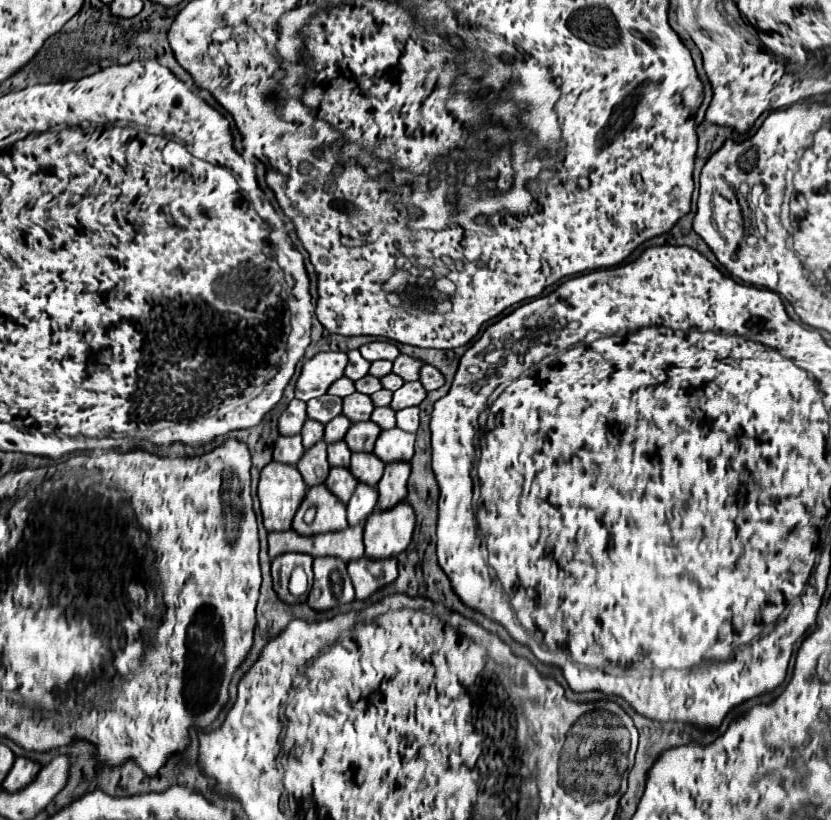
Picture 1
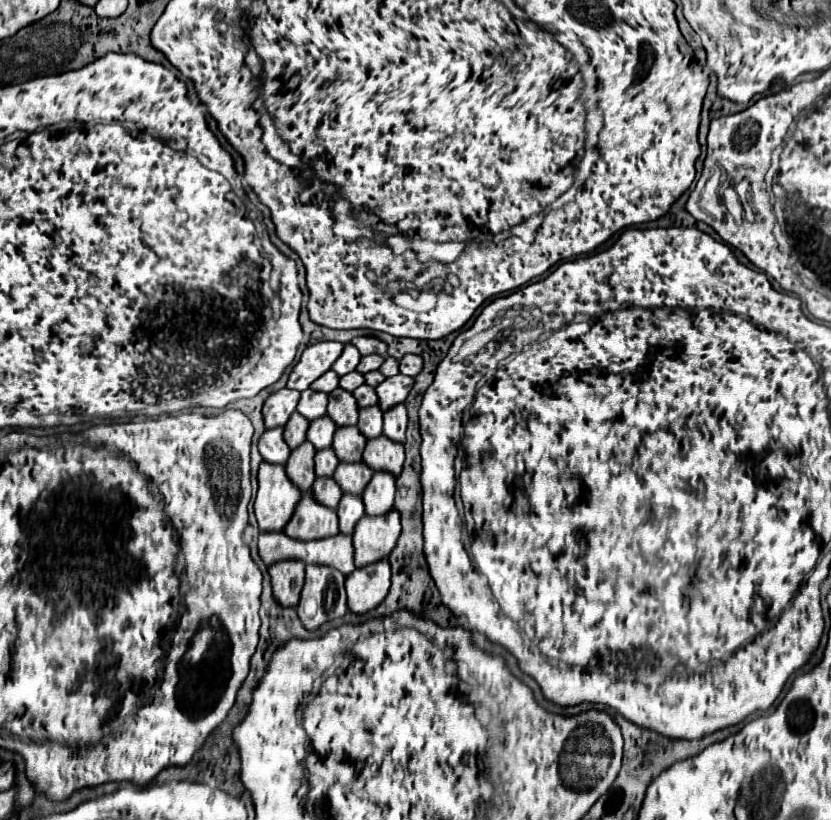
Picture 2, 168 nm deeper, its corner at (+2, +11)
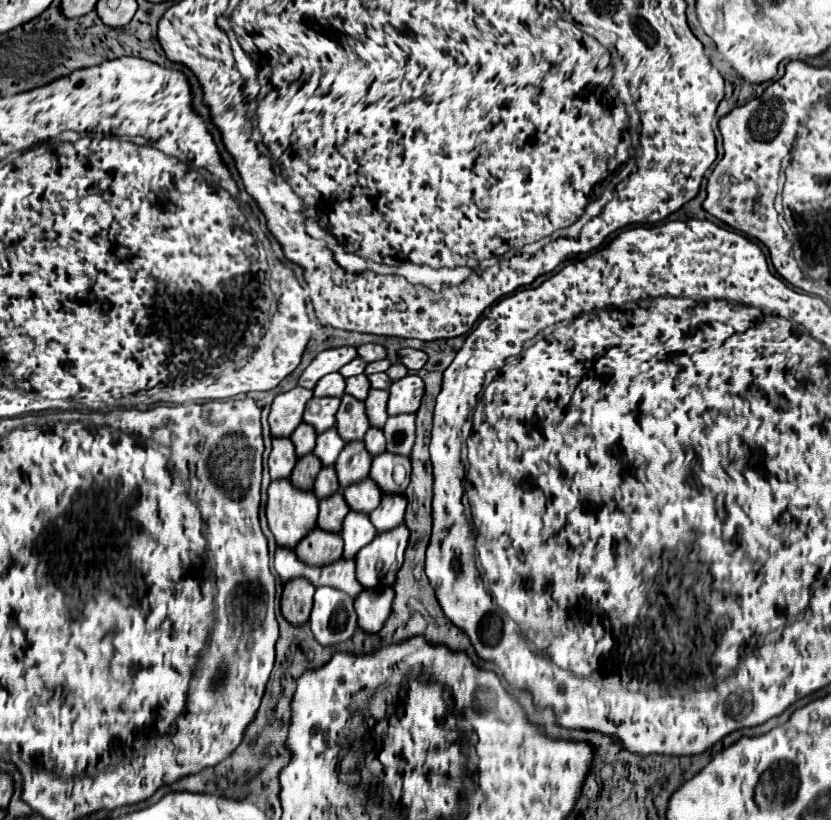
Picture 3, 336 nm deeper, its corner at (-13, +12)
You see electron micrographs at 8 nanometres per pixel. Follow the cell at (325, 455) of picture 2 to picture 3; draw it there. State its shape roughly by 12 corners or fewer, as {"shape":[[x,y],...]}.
{"shape":[[332,466],[322,468],[314,494],[318,500],[338,492],[338,478]]}

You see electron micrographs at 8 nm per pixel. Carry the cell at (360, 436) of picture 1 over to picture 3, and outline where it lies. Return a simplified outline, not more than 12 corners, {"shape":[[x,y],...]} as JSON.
{"shape":[[346,444],[334,464],[344,488],[368,478],[372,456]]}

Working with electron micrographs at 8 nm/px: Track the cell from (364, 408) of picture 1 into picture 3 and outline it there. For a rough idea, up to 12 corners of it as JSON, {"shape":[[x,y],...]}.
{"shape":[[344,394],[336,430],[348,442],[370,428],[364,402]]}

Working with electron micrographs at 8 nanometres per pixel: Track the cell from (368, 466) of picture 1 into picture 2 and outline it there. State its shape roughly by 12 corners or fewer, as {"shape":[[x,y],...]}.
{"shape":[[365,461],[333,473],[343,493],[363,493],[373,471]]}

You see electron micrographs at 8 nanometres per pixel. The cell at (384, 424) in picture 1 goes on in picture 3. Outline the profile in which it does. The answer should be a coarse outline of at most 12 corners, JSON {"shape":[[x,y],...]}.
{"shape":[[370,428],[364,446],[370,456],[386,452],[384,432]]}

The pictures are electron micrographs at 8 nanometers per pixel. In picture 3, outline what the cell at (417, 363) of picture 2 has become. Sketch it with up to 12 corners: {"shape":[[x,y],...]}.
{"shape":[[398,350],[408,370],[420,370],[428,356],[422,350]]}

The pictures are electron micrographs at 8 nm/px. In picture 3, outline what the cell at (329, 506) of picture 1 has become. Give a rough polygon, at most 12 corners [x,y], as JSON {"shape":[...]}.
{"shape":[[316,528],[298,544],[308,566],[342,556],[342,538]]}

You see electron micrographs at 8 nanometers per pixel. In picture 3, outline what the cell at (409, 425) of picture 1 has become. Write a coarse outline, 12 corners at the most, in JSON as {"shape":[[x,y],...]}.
{"shape":[[414,414],[388,418],[386,450],[410,456]]}

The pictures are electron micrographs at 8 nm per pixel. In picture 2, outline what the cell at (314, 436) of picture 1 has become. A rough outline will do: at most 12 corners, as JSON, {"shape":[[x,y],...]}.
{"shape":[[301,413],[285,425],[285,441],[291,449],[307,439],[309,421]]}

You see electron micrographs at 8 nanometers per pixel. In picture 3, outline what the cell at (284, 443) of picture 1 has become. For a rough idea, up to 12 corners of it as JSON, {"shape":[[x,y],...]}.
{"shape":[[274,438],[268,458],[272,480],[290,478],[296,452],[288,438]]}

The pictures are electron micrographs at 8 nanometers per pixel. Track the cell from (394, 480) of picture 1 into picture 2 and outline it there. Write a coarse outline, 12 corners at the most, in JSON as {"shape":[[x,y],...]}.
{"shape":[[373,473],[363,491],[367,515],[387,513],[395,477]]}

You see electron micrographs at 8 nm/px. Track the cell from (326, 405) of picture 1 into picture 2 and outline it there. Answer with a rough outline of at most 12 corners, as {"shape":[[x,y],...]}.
{"shape":[[307,389],[297,411],[309,421],[325,415],[327,393]]}

